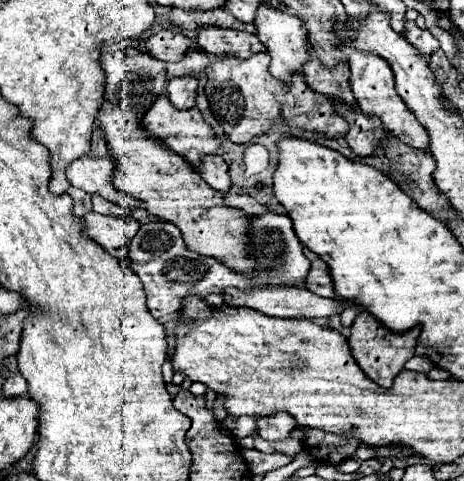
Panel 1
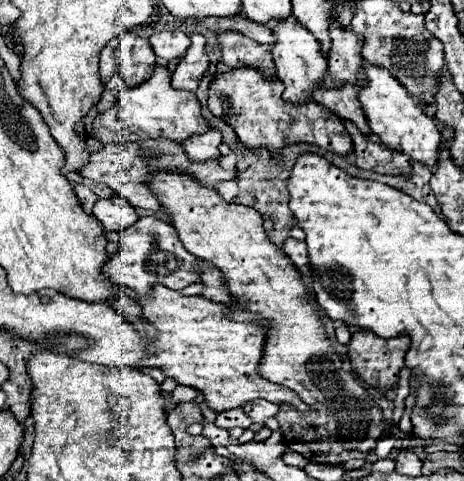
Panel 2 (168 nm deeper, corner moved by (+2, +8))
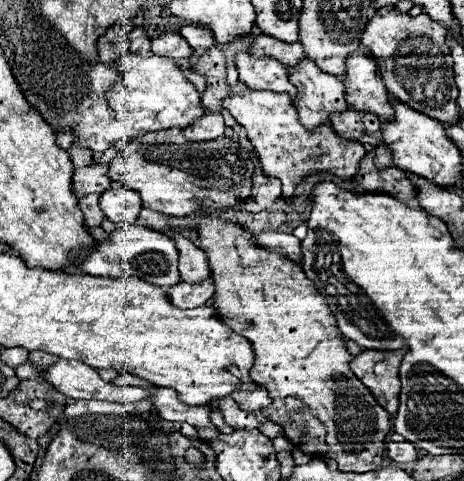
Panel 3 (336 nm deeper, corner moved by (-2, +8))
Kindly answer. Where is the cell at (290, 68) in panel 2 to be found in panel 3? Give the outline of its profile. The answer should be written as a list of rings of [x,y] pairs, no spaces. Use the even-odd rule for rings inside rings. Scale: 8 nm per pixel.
[[[309,58],[301,60],[301,64],[293,68],[289,80],[297,88],[295,108],[307,130],[329,124],[329,116],[333,112],[345,112],[349,108],[343,82],[337,76],[321,72]]]

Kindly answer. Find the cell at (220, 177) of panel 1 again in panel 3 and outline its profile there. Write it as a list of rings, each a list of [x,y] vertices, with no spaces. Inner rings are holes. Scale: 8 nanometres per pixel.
[[[205,112],[201,118],[193,120],[185,130],[185,136],[193,142],[203,142],[203,140],[213,140],[225,132],[223,116],[219,112]]]

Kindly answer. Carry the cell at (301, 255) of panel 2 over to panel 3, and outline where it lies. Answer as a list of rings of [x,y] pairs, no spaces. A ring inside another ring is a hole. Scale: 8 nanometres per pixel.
[[[261,232],[253,238],[253,242],[259,246],[259,248],[271,248],[273,252],[293,260],[293,262],[299,262],[301,260],[301,244],[299,240],[293,236],[293,234],[285,234],[285,232]]]

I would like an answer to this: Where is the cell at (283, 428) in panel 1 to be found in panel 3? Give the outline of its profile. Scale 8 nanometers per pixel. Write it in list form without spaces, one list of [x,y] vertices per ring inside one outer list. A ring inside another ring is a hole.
[[[265,388],[235,390],[231,396],[233,396],[233,400],[239,404],[239,408],[245,410],[245,412],[257,412],[257,410],[263,410],[265,406],[271,404]]]

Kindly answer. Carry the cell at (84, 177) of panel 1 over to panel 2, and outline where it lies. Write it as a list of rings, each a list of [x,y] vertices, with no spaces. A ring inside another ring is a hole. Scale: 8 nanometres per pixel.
[[[143,140],[143,142],[123,142],[123,144],[105,144],[99,152],[91,152],[89,162],[79,170],[79,174],[83,178],[91,178],[95,182],[103,182],[107,184],[113,192],[121,194],[123,198],[127,198],[133,206],[139,208],[147,208],[147,210],[161,210],[159,200],[149,192],[149,188],[145,186],[145,180],[151,172],[157,170],[183,170],[189,172],[191,176],[195,176],[199,182],[203,182],[205,186],[215,186],[215,182],[221,180],[231,180],[235,178],[235,172],[223,170],[219,168],[219,160],[213,160],[209,164],[191,164],[185,156],[185,150],[181,144],[173,144],[171,140]]]

